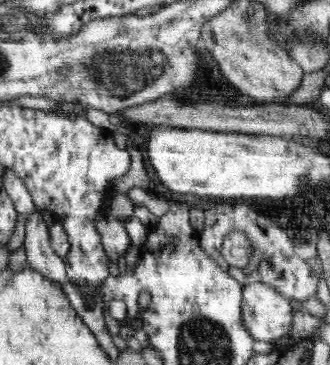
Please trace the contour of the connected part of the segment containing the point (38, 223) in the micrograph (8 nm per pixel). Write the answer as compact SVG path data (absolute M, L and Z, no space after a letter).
M40 209L27 216L23 246L27 256L27 267L40 272L46 278L61 284L67 279L63 258L51 247L49 228Z

